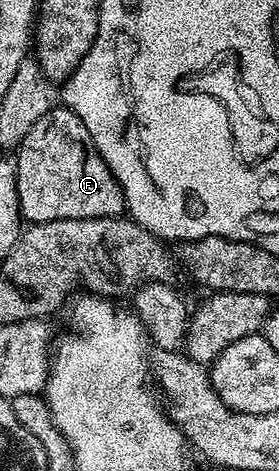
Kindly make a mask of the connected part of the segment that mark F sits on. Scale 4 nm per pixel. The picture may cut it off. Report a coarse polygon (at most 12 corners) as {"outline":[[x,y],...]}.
{"outline":[[67,107],[16,148],[22,218],[119,218],[126,198]]}

